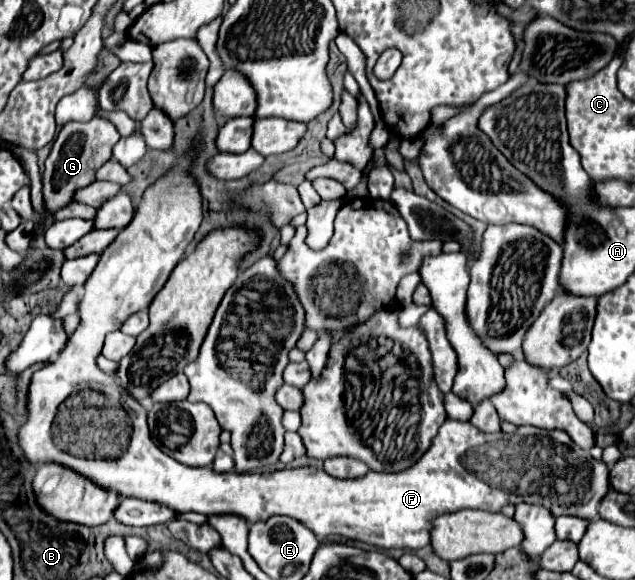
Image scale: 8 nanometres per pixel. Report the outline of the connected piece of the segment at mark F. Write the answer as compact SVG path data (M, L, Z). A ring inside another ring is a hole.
M197 135L195 139L197 139L195 147L191 147L149 189L145 189L145 193L137 205L133 221L103 251L97 269L91 273L89 281L85 283L85 295L79 303L81 325L69 337L65 349L61 351L63 359L55 359L55 361L47 363L43 367L45 375L43 375L43 369L37 370L33 375L31 387L29 387L29 405L27 405L29 417L19 431L21 447L25 449L25 455L29 457L31 463L57 461L61 465L69 465L69 469L77 469L77 473L83 473L85 477L89 477L91 481L97 481L99 485L105 485L105 489L119 491L121 497L137 497L137 499L145 499L145 501L165 501L165 505L173 505L173 509L181 509L181 513L195 511L195 513L203 513L203 515L239 515L247 523L267 521L273 515L285 515L285 517L293 517L299 523L303 523L305 527L309 527L319 539L329 537L329 535L343 535L349 541L363 541L363 543L369 543L369 545L381 547L381 549L417 551L431 543L431 529L433 529L431 523L435 517L439 517L443 513L461 511L461 509L501 511L509 501L513 501L515 505L521 501L541 503L541 505L549 507L549 511L555 517L575 515L575 517L593 519L597 515L597 505L599 505L601 497L605 497L605 489L609 487L607 465L603 461L593 459L589 455L589 451L573 445L573 441L569 441L569 437L565 437L565 433L537 429L537 427L529 427L529 425L517 427L515 433L503 433L503 431L501 433L479 433L479 429L475 429L467 421L447 419L441 425L437 437L433 439L433 445L409 469L403 469L399 473L369 471L367 475L355 477L355 479L337 479L337 477L331 477L329 473L325 473L323 469L315 469L315 467L283 469L283 471L271 471L271 473L235 473L235 471L215 473L211 467L185 467L183 463L177 463L175 459L165 455L149 437L145 409L137 401L133 401L133 397L129 397L119 385L111 383L111 387L107 387L103 383L103 373L97 369L95 357L101 355L103 339L107 333L117 331L131 313L137 313L139 309L149 307L149 301L153 301L155 293L161 291L169 273L183 257L185 247L193 241L193 235L197 233L197 229L203 221L201 187L199 187L197 179L191 175L193 159L201 151L203 141L201 141L201 135ZM543 477L551 483L551 487L555 487L555 483L557 483L557 495L553 495L553 491L543 493L545 489L537 487Z

